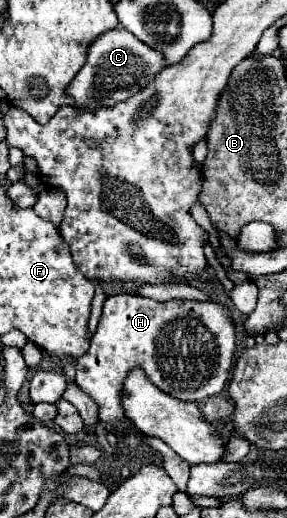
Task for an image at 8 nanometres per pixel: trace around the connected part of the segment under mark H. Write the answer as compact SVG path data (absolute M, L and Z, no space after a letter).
M117 294L103 306L89 352L75 362L75 382L99 406L99 420L115 430L121 424L123 428L117 430L117 434L123 438L125 446L135 448L141 446L147 436L133 426L121 404L123 384L133 368L141 368L149 382L173 398L197 402L223 390L233 366L233 352L235 328L227 308L215 302L155 302L133 294Z

